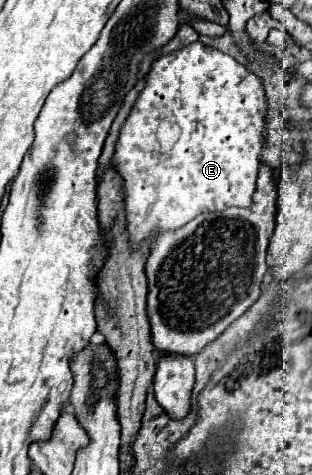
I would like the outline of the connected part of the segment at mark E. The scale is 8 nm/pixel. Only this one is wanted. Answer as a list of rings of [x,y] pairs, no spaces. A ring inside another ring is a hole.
[[[199,40],[153,60],[145,88],[139,92],[115,144],[113,166],[123,178],[129,250],[137,252],[149,238],[185,226],[199,214],[229,206],[249,206],[257,186],[267,128],[267,96],[263,80],[241,62]]]

